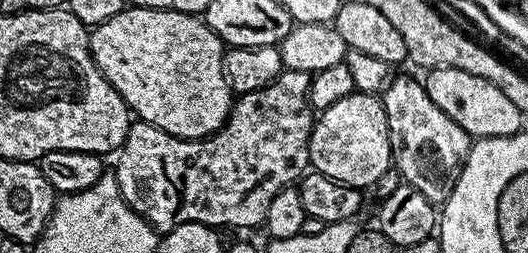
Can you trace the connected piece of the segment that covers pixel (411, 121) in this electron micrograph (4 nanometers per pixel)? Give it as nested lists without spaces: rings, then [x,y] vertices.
[[[392,77],[382,91],[381,101],[385,108],[387,127],[391,137],[393,166],[396,171],[399,169],[399,174],[403,177],[400,179],[406,185],[417,188],[417,192],[421,192],[421,196],[425,196],[432,204],[446,202],[447,195],[463,162],[467,159],[467,153],[471,151],[473,145],[471,135],[465,133],[449,116],[445,116],[445,112],[441,112],[441,108],[437,108],[437,104],[433,104],[433,100],[429,100],[429,92],[426,85],[420,79],[418,82],[415,78],[394,79]]]

